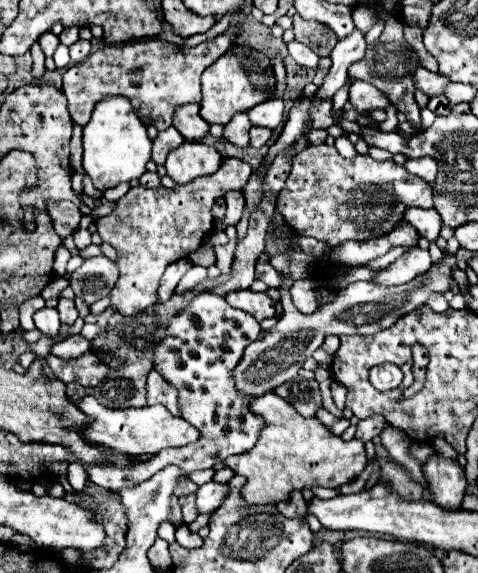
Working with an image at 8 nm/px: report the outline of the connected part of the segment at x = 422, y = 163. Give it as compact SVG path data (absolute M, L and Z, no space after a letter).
M424 156L424 158L414 158L414 160L408 158L406 164L404 164L404 168L406 168L408 172L424 178L426 182L434 182L436 172L438 172L436 160L434 160L434 158L428 158L428 156Z

